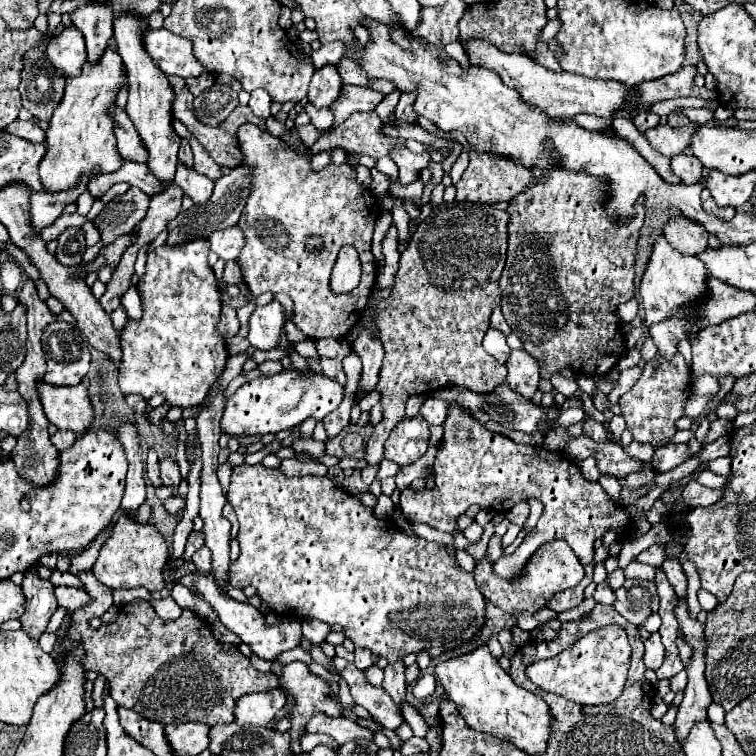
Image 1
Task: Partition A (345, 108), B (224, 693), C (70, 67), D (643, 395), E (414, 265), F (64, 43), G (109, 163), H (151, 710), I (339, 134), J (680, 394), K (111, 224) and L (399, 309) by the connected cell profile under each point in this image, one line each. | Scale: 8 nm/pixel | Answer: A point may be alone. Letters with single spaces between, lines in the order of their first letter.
A
B H
C F
D J
E L
G
I
K

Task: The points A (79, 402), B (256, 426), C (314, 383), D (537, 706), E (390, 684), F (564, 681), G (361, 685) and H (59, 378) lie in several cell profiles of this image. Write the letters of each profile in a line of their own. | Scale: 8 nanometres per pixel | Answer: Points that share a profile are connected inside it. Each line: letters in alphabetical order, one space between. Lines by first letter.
A
B C
D
E
F
G
H

